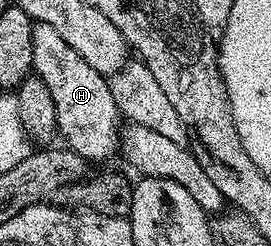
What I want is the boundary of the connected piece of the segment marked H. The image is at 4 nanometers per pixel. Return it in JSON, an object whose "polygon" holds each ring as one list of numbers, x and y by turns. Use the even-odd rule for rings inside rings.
{"polygon":[[35,22,32,28,32,64,33,73,44,80,48,92,52,92,61,141,90,164,102,162,114,153,117,155,120,150,120,115,104,75,86,63,80,52,75,52,60,37,56,28,43,22]]}

